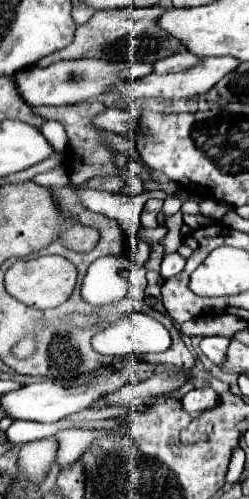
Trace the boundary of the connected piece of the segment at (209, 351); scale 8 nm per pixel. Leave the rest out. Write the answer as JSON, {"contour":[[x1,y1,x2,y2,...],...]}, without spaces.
{"contour":[[222,336,202,338,202,342,200,342,200,350,202,350,214,364,222,364,222,360,226,358,226,348,228,348,228,338,222,338]]}

